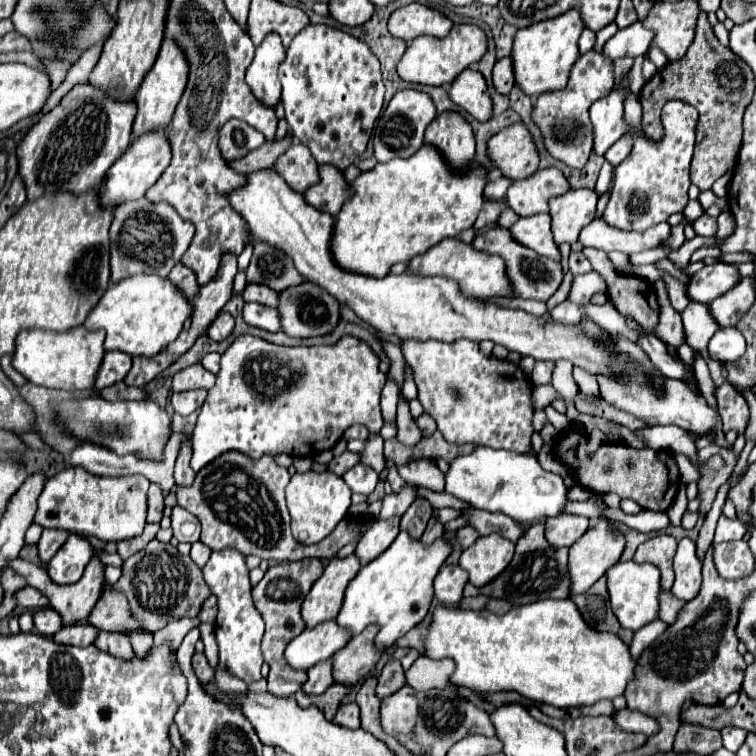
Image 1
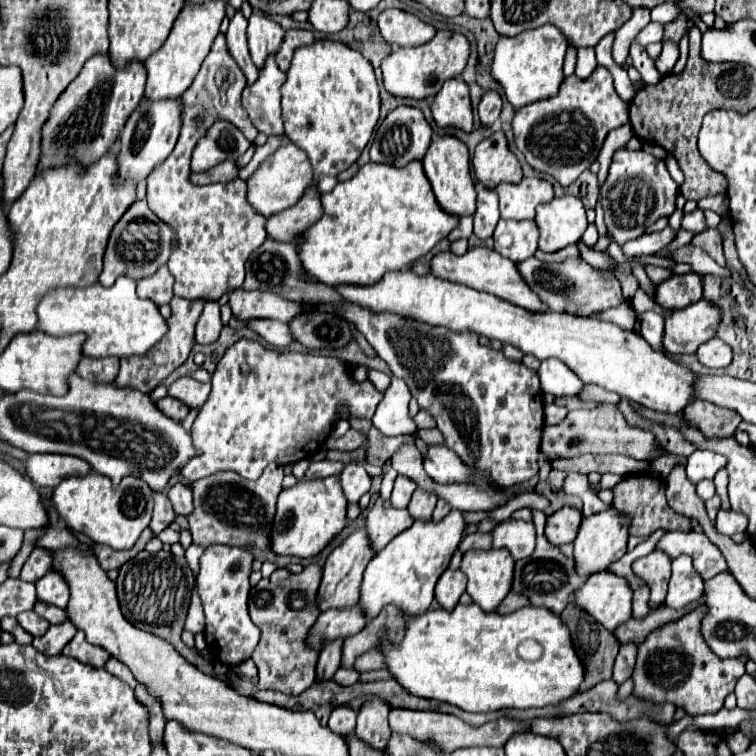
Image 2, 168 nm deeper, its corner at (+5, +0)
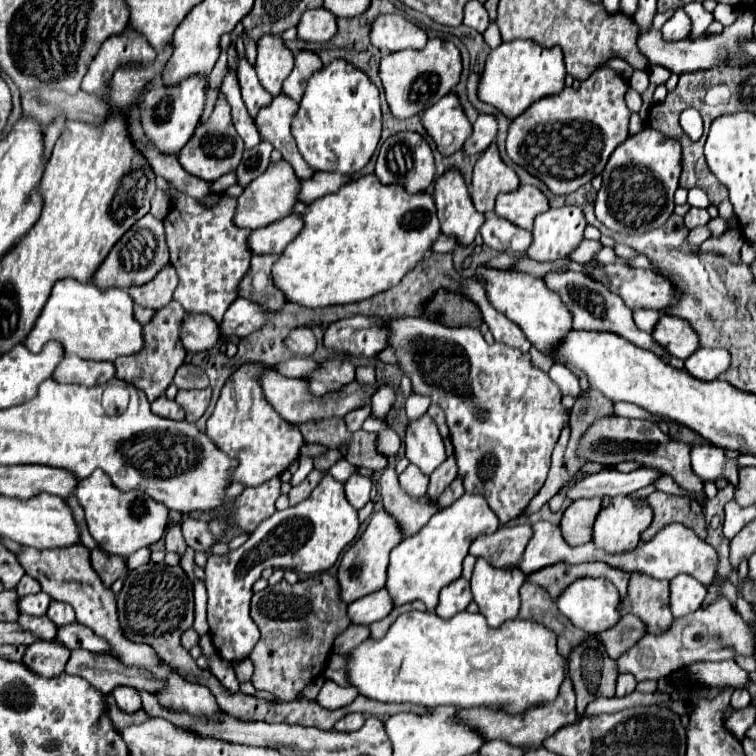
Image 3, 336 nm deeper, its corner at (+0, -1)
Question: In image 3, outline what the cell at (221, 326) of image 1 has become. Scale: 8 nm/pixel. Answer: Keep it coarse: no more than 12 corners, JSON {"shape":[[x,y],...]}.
{"shape":[[186,314],[180,338],[188,352],[206,352],[220,340],[206,314]]}

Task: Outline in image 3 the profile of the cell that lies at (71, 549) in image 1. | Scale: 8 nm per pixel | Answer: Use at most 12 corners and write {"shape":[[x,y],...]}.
{"shape":[[58,600],[50,602],[46,616],[64,626],[74,622],[74,610]]}

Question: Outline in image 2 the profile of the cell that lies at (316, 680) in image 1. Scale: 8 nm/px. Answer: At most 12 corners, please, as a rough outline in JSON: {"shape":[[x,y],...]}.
{"shape":[[343,639],[329,641],[317,665],[317,677],[329,681],[341,665]]}

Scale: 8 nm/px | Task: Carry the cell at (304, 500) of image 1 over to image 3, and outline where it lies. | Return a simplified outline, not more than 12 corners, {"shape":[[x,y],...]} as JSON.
{"shape":[[326,474],[238,550],[210,554],[208,624],[228,662],[260,636],[264,568],[334,566],[356,538],[344,484]]}

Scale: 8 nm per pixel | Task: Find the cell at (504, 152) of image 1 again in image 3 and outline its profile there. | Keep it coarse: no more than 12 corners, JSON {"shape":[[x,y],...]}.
{"shape":[[494,142],[472,174],[472,200],[490,214],[500,192],[520,186]]}

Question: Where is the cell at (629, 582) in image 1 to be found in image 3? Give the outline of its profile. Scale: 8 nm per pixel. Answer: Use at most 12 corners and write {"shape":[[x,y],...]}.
{"shape":[[580,578],[556,602],[576,628],[596,634],[620,620],[618,590]]}

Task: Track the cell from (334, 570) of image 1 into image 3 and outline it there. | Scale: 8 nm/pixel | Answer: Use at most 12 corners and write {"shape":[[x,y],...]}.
{"shape":[[378,510],[338,564],[342,602],[386,584],[398,524]]}

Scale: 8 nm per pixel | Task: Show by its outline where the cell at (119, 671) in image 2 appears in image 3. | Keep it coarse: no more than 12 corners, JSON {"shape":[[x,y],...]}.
{"shape":[[130,686],[114,688],[116,704],[126,712],[142,706],[140,692]]}

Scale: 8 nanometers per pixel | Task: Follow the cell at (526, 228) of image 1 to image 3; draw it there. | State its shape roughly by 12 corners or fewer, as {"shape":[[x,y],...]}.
{"shape":[[496,214],[480,228],[484,244],[498,252],[526,252],[532,232]]}

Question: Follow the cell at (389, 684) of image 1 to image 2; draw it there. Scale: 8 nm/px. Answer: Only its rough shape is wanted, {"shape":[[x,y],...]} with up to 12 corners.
{"shape":[[373,697],[361,707],[355,735],[381,751],[391,735],[389,707]]}

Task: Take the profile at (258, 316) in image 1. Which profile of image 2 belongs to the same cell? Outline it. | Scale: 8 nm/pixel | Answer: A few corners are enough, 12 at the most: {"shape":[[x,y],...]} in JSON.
{"shape":[[271,319],[249,323],[269,345],[287,347],[293,335],[287,323]]}

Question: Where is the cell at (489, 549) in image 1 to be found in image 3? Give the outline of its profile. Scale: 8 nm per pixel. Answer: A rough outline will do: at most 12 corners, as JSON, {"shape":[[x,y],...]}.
{"shape":[[478,558],[472,594],[488,626],[516,618],[520,568]]}

